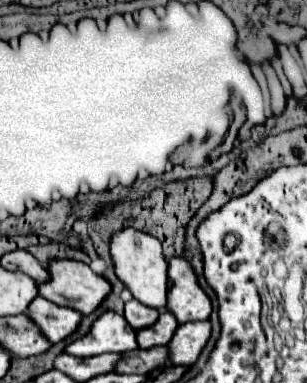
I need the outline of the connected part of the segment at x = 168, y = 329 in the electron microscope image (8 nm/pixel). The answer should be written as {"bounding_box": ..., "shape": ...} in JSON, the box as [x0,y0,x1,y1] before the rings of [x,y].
{"bounding_box":[137,310,177,348],"shape":[[[163,310],[153,326],[137,330],[137,342],[139,348],[151,348],[151,346],[165,346],[171,340],[171,334],[175,332],[177,320],[173,314]]]}

